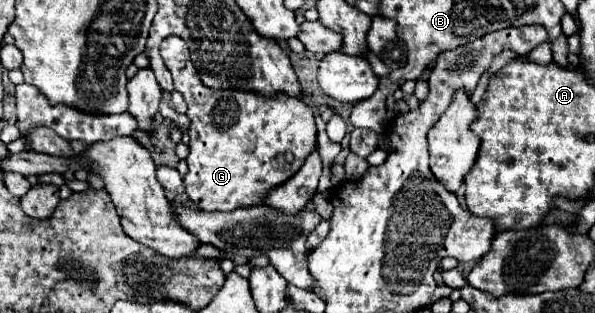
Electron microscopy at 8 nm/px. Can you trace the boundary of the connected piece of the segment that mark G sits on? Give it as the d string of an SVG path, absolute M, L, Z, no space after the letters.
M168 36L160 54L172 72L174 88L182 92L190 118L186 194L200 210L236 210L262 204L266 192L300 170L306 156L316 148L316 124L312 108L300 98L276 92L264 98L248 90L214 90L202 84L198 70L182 38Z

